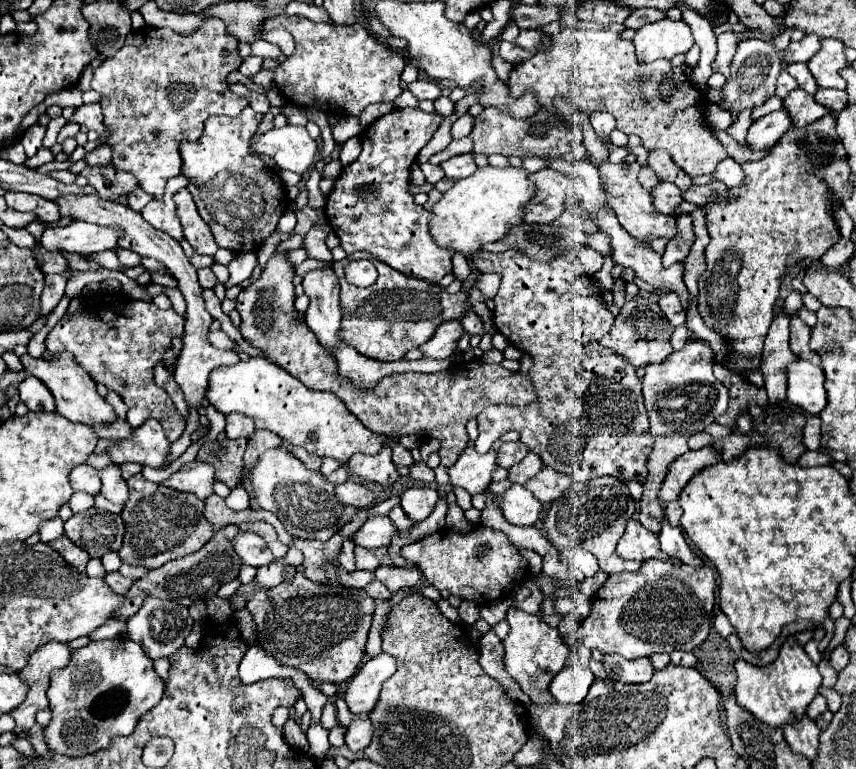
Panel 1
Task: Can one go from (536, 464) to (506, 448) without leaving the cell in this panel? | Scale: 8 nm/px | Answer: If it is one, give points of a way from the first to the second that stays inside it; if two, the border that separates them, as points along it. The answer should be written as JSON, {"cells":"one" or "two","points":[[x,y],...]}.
{"cells":"two","points":[[508,469],[511,469],[515,464],[517,464],[517,462],[520,462],[527,455],[528,451]]}

